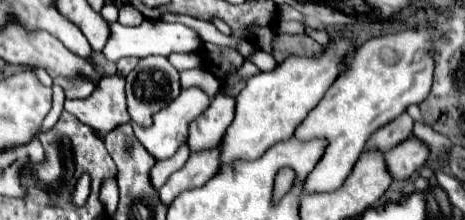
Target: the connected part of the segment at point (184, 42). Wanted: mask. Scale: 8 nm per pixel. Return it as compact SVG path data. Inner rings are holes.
M143 20L143 24L135 28L123 26L119 22L107 22L107 24L109 24L111 34L103 48L103 54L111 62L117 62L123 56L137 56L137 58L145 58L153 54L167 56L171 52L195 52L197 48L201 48L199 36L183 24L167 24L167 22L157 22L157 20Z

